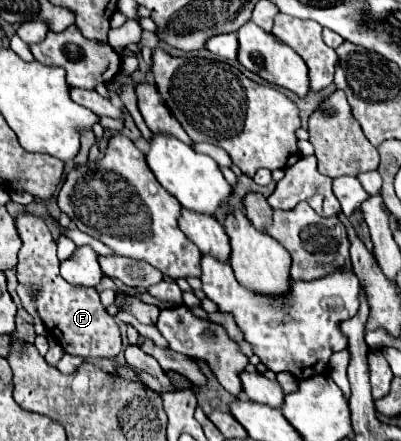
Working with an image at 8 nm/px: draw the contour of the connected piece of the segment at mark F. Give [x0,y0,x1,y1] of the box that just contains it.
[16,215,122,359]

